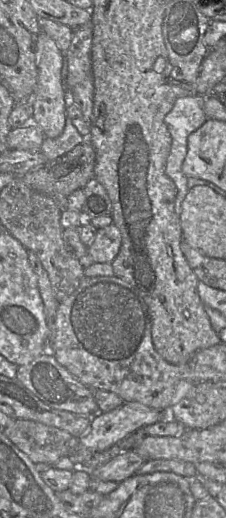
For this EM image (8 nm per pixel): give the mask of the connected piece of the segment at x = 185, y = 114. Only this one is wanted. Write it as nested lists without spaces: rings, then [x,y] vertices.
[[[181,93],[164,118],[164,122],[171,135],[171,147],[165,163],[165,173],[172,179],[176,186],[174,206],[178,216],[181,211],[181,203],[188,191],[187,177],[182,172],[182,163],[187,152],[187,137],[197,130],[207,119],[203,111],[203,100],[204,96],[197,93]]]

